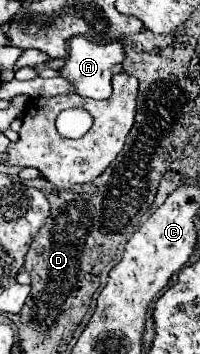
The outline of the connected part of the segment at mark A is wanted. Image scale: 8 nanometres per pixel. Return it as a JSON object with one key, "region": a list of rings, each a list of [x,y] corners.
{"region":[[[76,36],[70,40],[68,46],[68,60],[66,64],[58,70],[58,74],[72,86],[74,94],[84,96],[84,98],[94,98],[94,100],[106,100],[112,94],[112,66],[120,64],[124,60],[124,50],[118,42],[112,44],[94,44],[82,36]]]}

